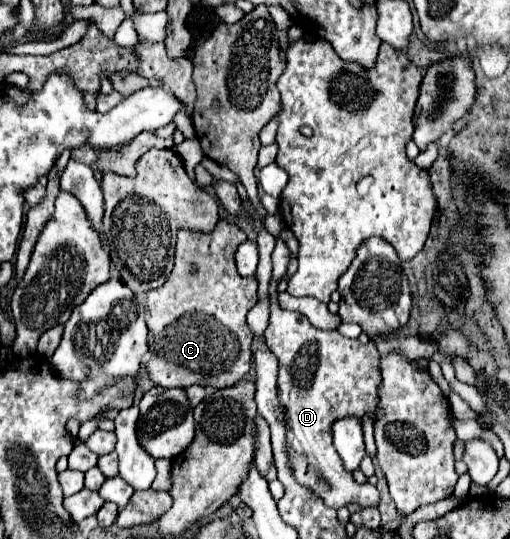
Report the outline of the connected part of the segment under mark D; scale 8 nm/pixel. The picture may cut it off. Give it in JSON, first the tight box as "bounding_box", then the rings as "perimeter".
{"bounding_box":[265,238,379,508],"perimeter":[[[281,238],[276,239],[272,253],[272,276],[269,282],[270,317],[265,330],[265,344],[279,358],[279,400],[285,406],[287,418],[287,450],[293,462],[297,482],[309,486],[331,508],[359,504],[365,508],[379,506],[379,490],[357,484],[345,472],[343,462],[333,448],[331,426],[345,416],[361,418],[365,412],[377,412],[377,386],[379,386],[379,352],[375,342],[365,346],[357,340],[335,332],[317,330],[305,316],[281,310],[277,300],[277,285],[287,271],[291,252]]]}

